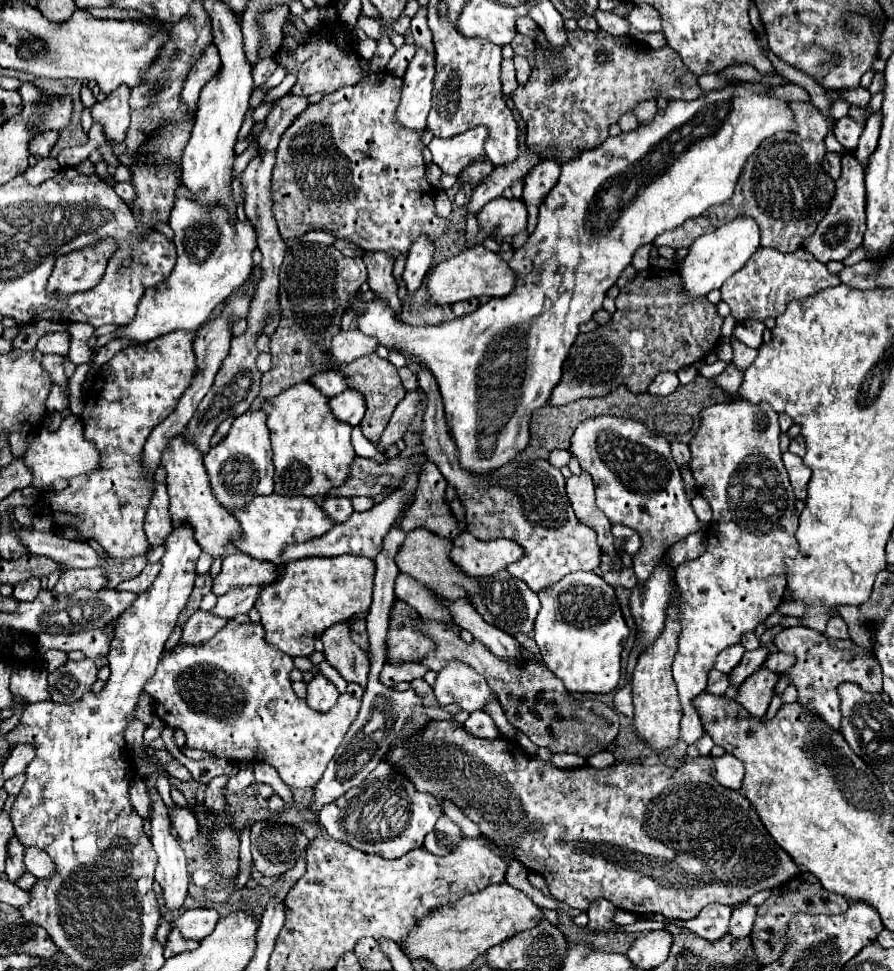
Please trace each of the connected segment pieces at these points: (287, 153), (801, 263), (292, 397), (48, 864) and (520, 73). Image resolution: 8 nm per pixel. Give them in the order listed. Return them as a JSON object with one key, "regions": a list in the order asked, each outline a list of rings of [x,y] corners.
{"regions":[[[[388,70],[366,74],[358,84],[346,86],[308,106],[282,134],[272,172],[272,212],[284,240],[310,230],[334,232],[356,242],[364,252],[384,250],[390,256],[408,252],[420,234],[436,240],[446,230],[446,220],[434,214],[434,188],[426,182],[420,136],[394,120],[402,80]]],[[[758,248],[754,256],[748,260],[746,268],[742,272],[736,272],[722,284],[722,300],[732,308],[732,316],[742,320],[766,320],[776,318],[784,312],[786,304],[790,300],[802,300],[810,294],[816,294],[824,288],[840,284],[838,276],[830,274],[826,270],[826,264],[814,260],[810,252],[796,250],[792,254],[782,254],[774,248]]],[[[300,382],[282,394],[268,398],[262,412],[268,416],[270,440],[274,450],[274,492],[280,496],[324,496],[330,488],[340,486],[348,476],[354,446],[350,440],[352,426],[334,418],[330,398],[314,384]]],[[[34,846],[24,850],[24,866],[36,878],[48,878],[50,874],[54,874],[54,864],[50,856],[44,850],[34,848]]],[[[514,56],[514,64],[516,64],[516,78],[518,78],[518,84],[524,86],[528,82],[528,76],[530,76],[530,64],[524,56]]]]}

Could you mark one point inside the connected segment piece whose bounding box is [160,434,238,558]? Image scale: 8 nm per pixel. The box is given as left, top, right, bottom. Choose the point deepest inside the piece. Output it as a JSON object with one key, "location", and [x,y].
{"location":[192,499]}

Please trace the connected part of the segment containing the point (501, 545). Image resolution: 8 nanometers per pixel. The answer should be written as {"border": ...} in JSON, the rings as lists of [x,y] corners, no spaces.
{"border":[[[462,532],[460,536],[456,536],[452,544],[454,546],[450,550],[450,560],[470,578],[492,576],[524,554],[522,548],[512,540],[496,538],[482,542],[470,536],[470,532]]]}

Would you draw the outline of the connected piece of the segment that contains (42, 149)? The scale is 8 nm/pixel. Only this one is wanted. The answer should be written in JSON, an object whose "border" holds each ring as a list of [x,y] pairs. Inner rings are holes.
{"border":[[[46,130],[46,132],[42,132],[42,134],[38,134],[30,140],[28,150],[30,150],[32,156],[48,156],[56,140],[58,140],[58,132],[56,130]]]}

